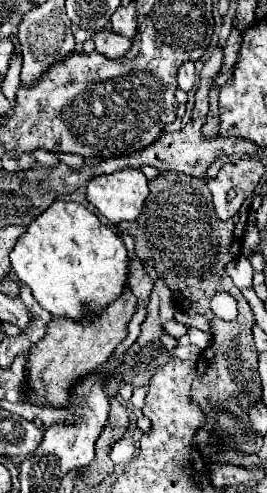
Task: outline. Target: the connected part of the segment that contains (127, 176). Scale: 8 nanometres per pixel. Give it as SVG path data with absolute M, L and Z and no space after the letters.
M138 168L102 174L88 182L86 200L110 222L136 220L148 196L148 180Z

